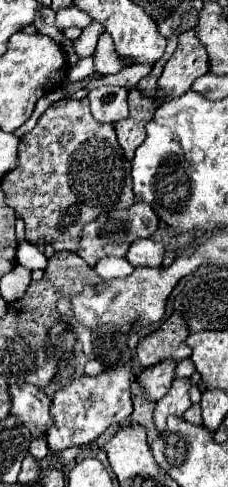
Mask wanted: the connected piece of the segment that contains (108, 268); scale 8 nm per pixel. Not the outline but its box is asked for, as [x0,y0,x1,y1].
[95,256,133,280]

